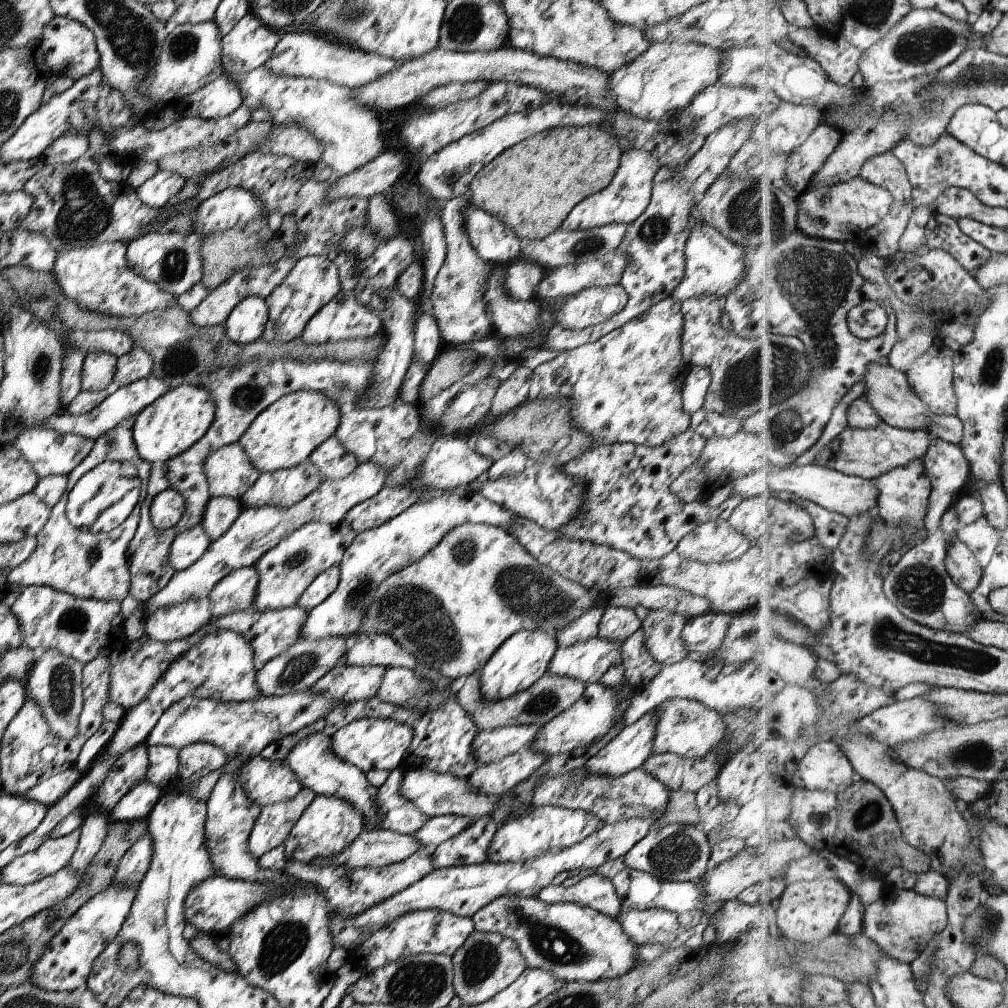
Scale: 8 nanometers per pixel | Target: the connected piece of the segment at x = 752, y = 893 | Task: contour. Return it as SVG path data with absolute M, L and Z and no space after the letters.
M765 878L744 888L736 898L748 905L773 905L780 900L788 885L788 878Z

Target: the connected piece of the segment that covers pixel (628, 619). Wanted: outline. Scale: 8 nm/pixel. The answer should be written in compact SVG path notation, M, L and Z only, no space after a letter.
M605 607L598 620L596 637L621 644L635 630L640 628L640 622L635 617L633 609L623 607Z

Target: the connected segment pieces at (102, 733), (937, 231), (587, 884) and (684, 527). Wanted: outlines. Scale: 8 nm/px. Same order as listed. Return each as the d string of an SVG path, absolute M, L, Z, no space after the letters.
M103 719L101 726L84 742L74 762L79 771L87 771L95 762L97 756L105 750L106 745L114 735L118 723Z
M936 212L931 217L926 237L930 247L950 252L973 276L994 255L992 250L964 233L956 218L943 213Z
M589 875L571 886L547 885L535 898L545 904L575 903L589 907L605 916L616 919L621 912L620 900L617 898L612 882L601 875Z
M687 428L657 446L634 445L631 443L599 444L581 453L561 468L567 476L578 478L586 488L582 502L582 512L569 521L562 529L555 531L560 537L589 541L605 545L627 554L634 559L658 559L671 552L676 544L701 523L714 520L728 520L731 511L743 500L739 495L731 495L721 504L710 506L704 502L684 503L668 490L684 468L691 466L704 447L706 440Z

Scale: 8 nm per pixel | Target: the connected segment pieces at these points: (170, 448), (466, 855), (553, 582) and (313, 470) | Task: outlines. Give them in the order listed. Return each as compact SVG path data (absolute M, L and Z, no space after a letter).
M183 383L165 391L143 407L131 425L138 458L146 460L149 464L162 464L187 450L205 434L213 422L215 405L214 398L202 389L201 384Z
M490 816L476 818L462 833L430 848L432 868L482 863L486 860L486 850L496 828Z
M463 523L452 528L445 536L416 563L406 566L403 571L390 574L375 590L375 600L366 610L360 628L354 633L374 635L377 633L388 634L396 643L409 654L415 657L416 664L428 669L430 675L439 674L443 679L454 681L461 676L472 675L483 666L484 662L495 652L495 649L507 640L512 634L522 630L545 631L555 635L558 630L564 629L570 622L584 615L594 605L599 606L599 593L581 586L578 582L563 578L558 572L549 570L548 567L537 562L504 528L488 525L487 523Z
M307 459L288 469L260 473L257 480L240 496L240 508L265 505L290 507L313 492L321 478L317 467Z

